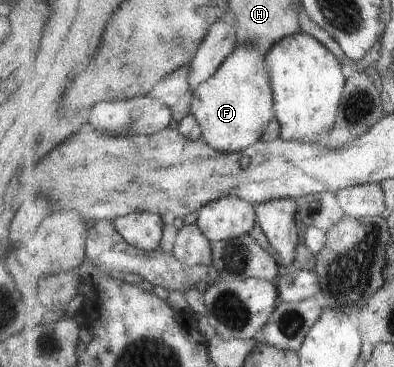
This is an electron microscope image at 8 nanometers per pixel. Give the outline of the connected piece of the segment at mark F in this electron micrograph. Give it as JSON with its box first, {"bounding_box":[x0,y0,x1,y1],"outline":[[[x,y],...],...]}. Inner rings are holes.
{"bounding_box":[193,43,277,152],"outline":[[[256,43],[240,46],[214,77],[195,88],[193,113],[201,122],[208,145],[223,152],[241,152],[266,137],[277,117],[266,56]]]}

